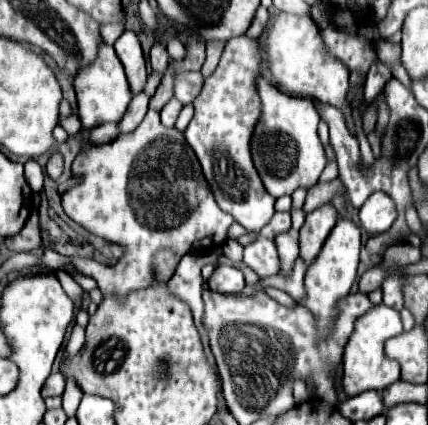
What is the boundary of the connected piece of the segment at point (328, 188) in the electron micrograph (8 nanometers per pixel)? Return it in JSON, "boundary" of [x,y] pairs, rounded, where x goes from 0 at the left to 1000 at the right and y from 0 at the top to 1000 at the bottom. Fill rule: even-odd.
{"boundary":[[[778,421],[778,426],[769,426],[769,431],[741,431],[741,435],[731,435],[731,440],[722,445],[722,454],[717,454],[708,496],[713,496],[713,501],[727,501],[727,496],[736,496],[741,487],[759,482],[759,478],[769,473],[769,464],[778,464],[778,454],[787,454],[787,445],[797,445],[797,449],[806,445],[792,421]]]}

